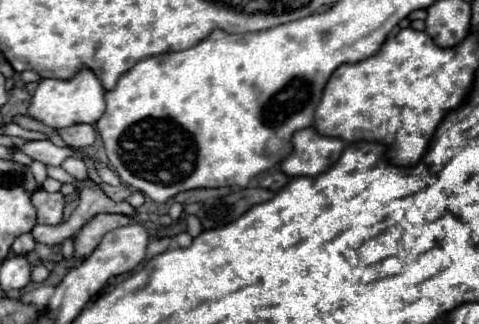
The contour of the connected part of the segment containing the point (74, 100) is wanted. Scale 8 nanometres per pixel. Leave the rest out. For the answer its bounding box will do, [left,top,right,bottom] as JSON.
[28,69,104,129]

